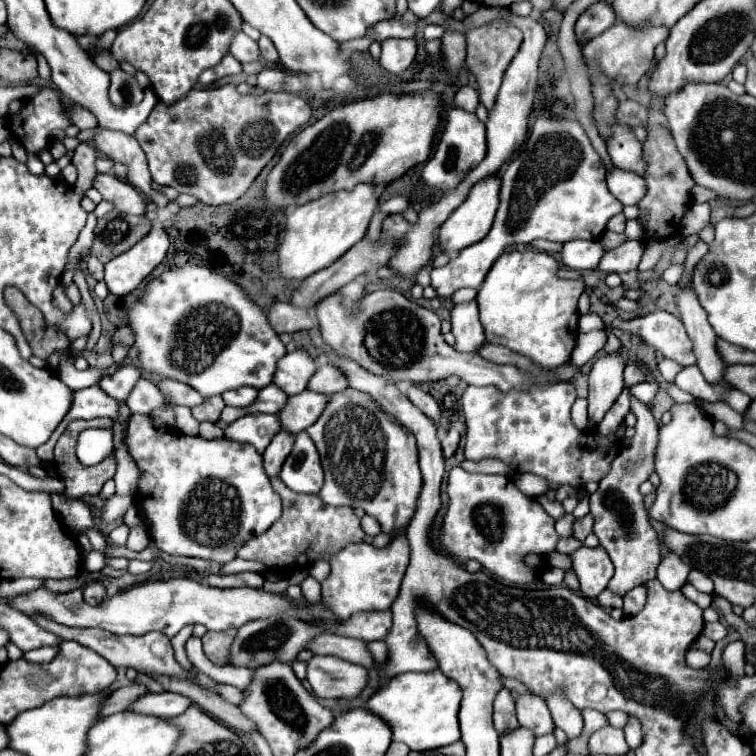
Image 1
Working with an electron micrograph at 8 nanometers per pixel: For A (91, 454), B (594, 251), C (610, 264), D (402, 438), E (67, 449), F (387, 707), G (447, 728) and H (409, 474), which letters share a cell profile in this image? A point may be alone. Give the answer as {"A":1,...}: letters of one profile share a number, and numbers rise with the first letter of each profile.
{"A":1,"B":2,"C":3,"D":4,"E":5,"F":6,"G":6,"H":4}

